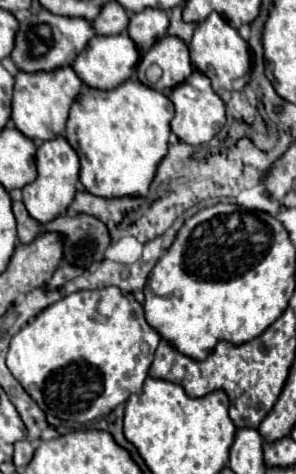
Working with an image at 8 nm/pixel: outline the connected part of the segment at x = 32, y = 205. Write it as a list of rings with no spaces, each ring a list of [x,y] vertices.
[[[56,137],[38,147],[36,165],[38,165],[36,181],[28,183],[22,189],[24,205],[38,223],[50,223],[52,219],[64,215],[68,205],[74,201],[74,195],[78,189],[76,185],[80,177],[80,161],[78,161],[78,153],[70,147],[70,143],[64,137]]]

